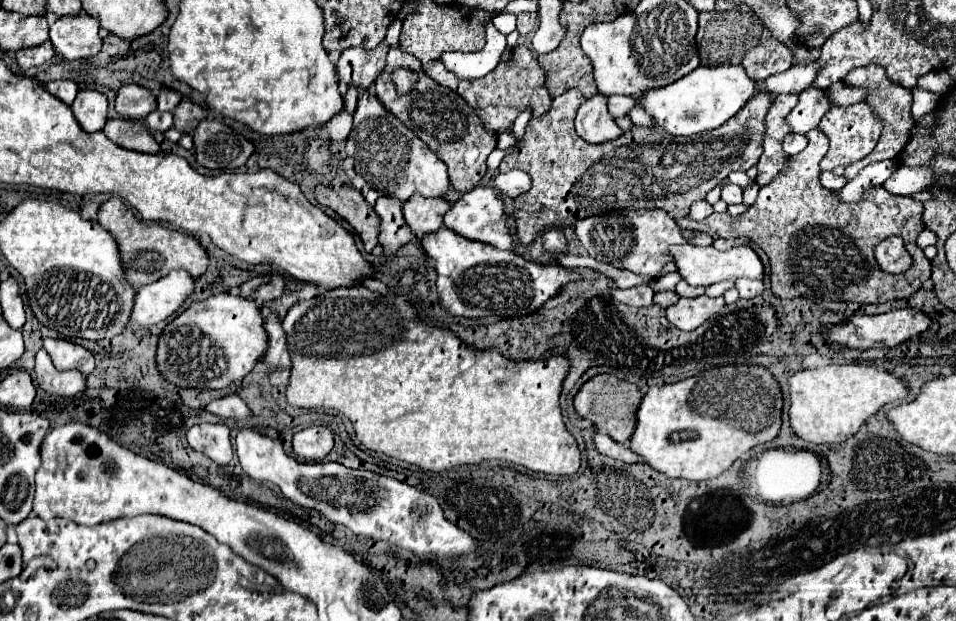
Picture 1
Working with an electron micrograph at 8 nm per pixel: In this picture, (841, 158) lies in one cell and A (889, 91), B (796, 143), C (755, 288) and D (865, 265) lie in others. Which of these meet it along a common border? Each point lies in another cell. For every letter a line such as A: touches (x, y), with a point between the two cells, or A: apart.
A: touches (879, 135)
B: apart
C: apart
D: touches (828, 146)

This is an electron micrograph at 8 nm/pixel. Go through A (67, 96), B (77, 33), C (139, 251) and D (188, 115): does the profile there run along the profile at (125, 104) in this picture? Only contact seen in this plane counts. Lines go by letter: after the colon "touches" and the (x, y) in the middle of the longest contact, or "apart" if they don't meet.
A: apart
B: apart
C: apart
D: apart

